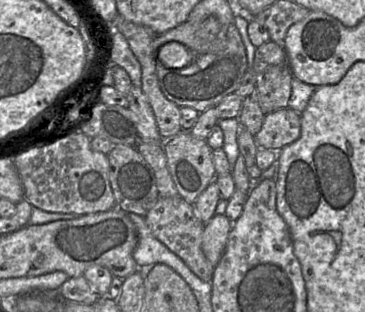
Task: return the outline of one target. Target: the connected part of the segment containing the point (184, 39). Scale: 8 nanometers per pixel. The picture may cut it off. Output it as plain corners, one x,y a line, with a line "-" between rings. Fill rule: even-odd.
210,16
201,22
184,22
152,42
158,83
165,97
177,106
190,107
199,113
216,107
227,95
234,93
245,75
248,64
245,46
235,23
223,24
-
168,42
179,42
194,53
194,61
182,69
168,69
158,59
159,48

